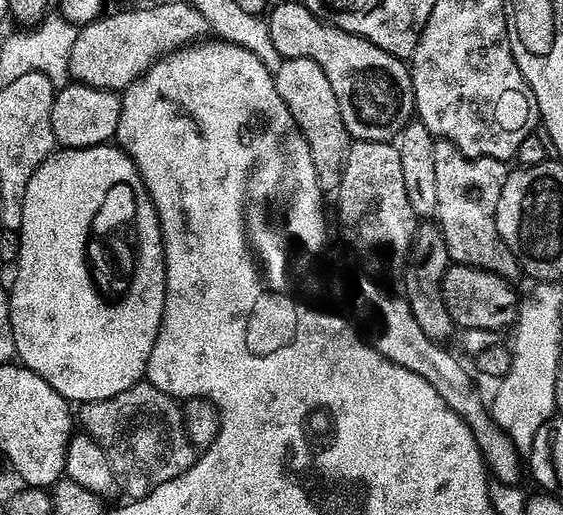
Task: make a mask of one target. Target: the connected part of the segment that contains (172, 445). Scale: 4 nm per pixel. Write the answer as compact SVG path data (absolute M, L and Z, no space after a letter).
M137 382L124 392L116 392L116 396L108 396L108 400L81 403L79 410L76 418L82 421L81 429L104 452L127 499L143 498L192 468L196 451L182 420L181 405L150 382Z

